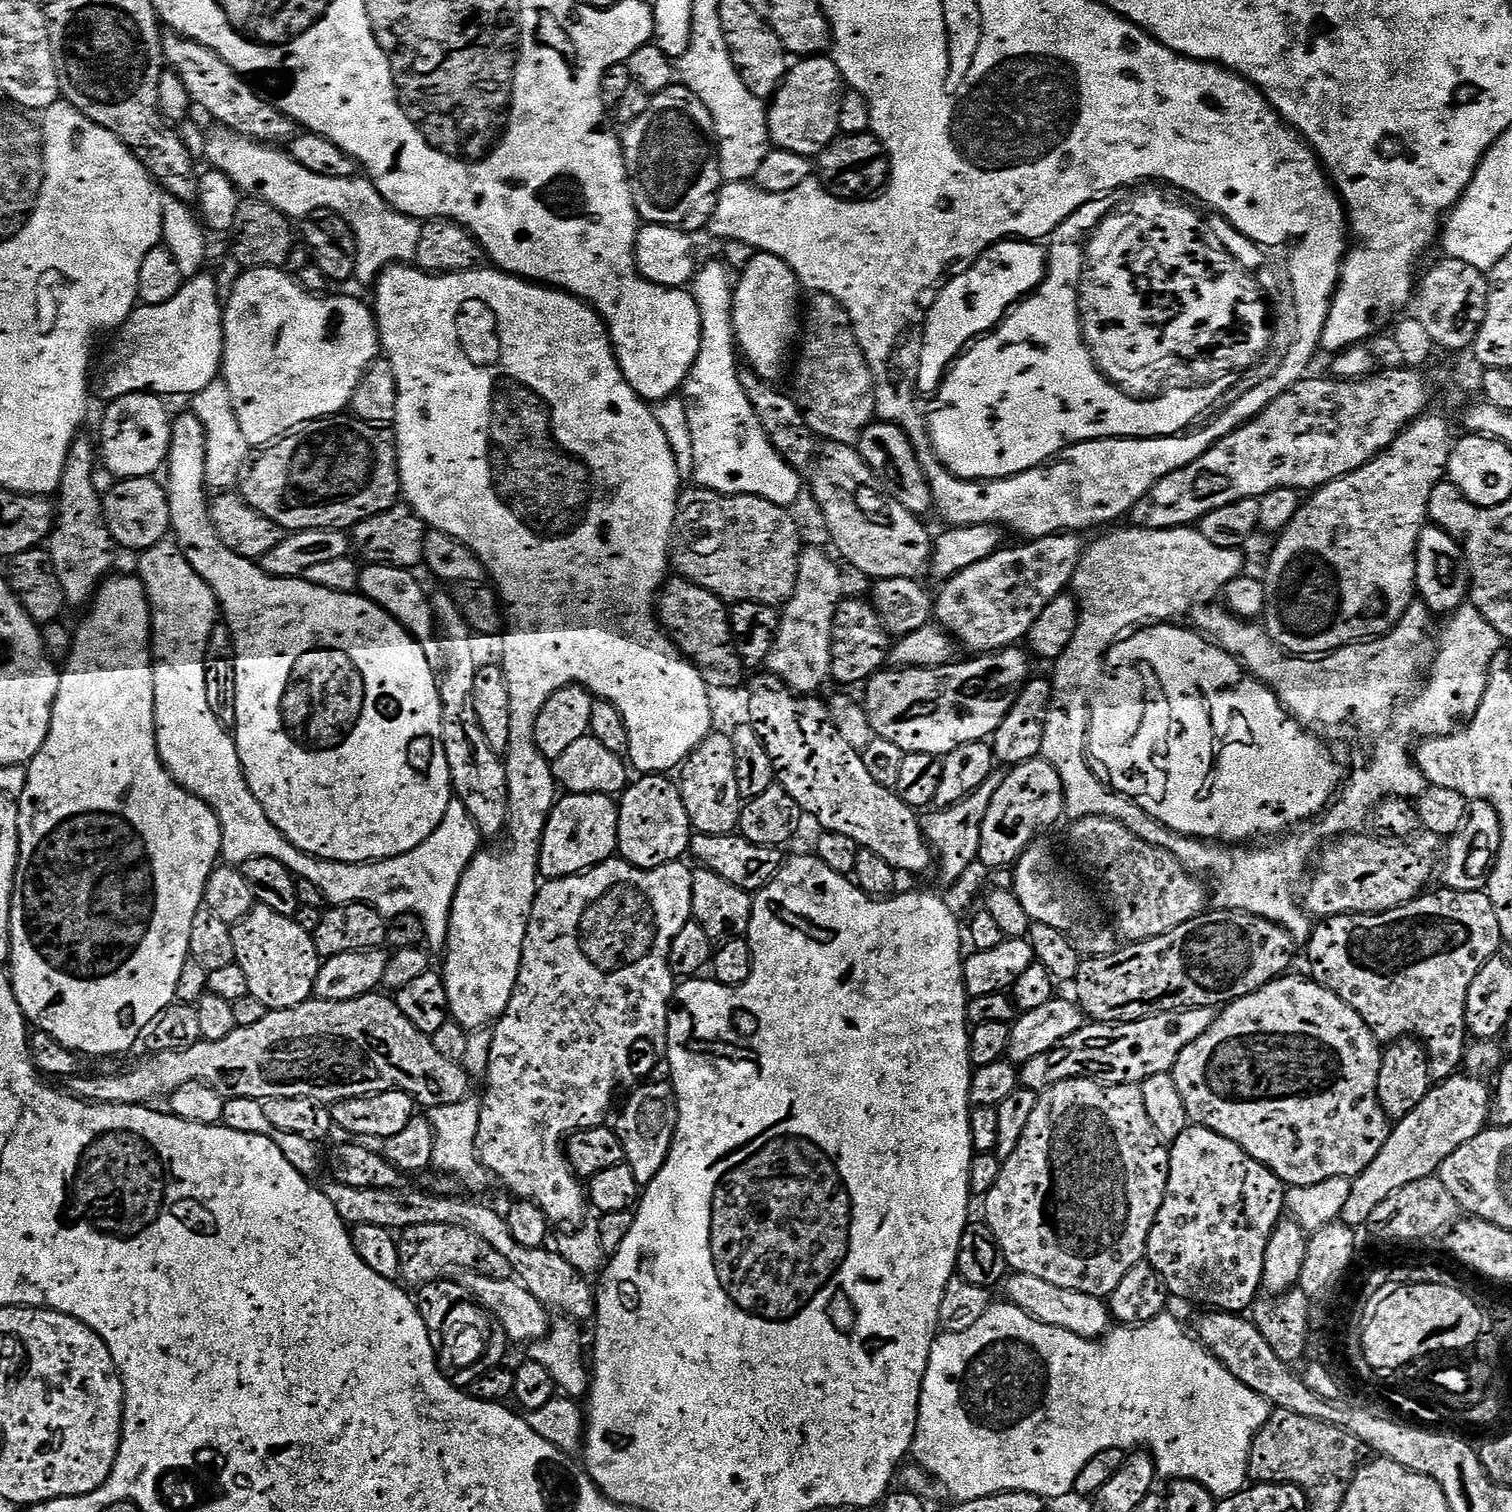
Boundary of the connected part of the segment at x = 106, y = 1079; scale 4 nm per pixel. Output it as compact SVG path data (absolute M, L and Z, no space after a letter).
M369 994L346 1002L330 1002L315 998L293 1008L269 1010L266 1018L254 1026L234 1029L218 1042L201 1040L194 1046L177 1052L158 1052L149 1055L129 1072L116 1072L113 1076L84 1076L77 1074L67 1081L71 1095L90 1104L142 1104L151 1105L152 1100L167 1098L178 1086L186 1082L202 1082L224 1097L225 1101L248 1098L258 1101L274 1098L310 1098L320 1104L333 1105L340 1100L359 1096L373 1096L376 1092L405 1092L410 1094L421 1109L448 1106L462 1102L470 1096L470 1077L460 1062L438 1054L432 1038L420 1032L398 1010L395 999L387 995Z

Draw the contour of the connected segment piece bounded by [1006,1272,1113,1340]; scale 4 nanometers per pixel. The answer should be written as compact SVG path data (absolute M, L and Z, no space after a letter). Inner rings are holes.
M1021 1272L1009 1275L1007 1303L1015 1308L1021 1308L1038 1322L1058 1326L1062 1330L1070 1330L1087 1340L1099 1340L1107 1336L1113 1323L1108 1305L1101 1297L1094 1294L1082 1294L1082 1290L1062 1290L1062 1286L1053 1286L1051 1282L1042 1282L1042 1278L1034 1278Z

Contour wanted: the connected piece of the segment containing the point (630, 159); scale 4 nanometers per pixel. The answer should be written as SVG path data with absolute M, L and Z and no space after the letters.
M676 82L664 92L655 93L648 101L646 114L623 129L622 147L628 185L641 221L680 228L689 234L707 225L722 187L720 157L716 155L710 110L689 88Z

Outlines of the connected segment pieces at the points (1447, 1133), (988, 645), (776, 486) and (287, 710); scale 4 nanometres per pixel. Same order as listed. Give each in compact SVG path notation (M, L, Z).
M1468 1074L1451 1076L1450 1079L1437 1083L1431 1088L1426 1098L1422 1098L1422 1102L1418 1102L1417 1108L1410 1110L1406 1118L1395 1121L1394 1127L1386 1138L1386 1144L1382 1146L1382 1150L1378 1150L1378 1158L1374 1158L1374 1162L1370 1162L1370 1166L1366 1166L1366 1170L1362 1170L1362 1174L1351 1181L1346 1204L1340 1211L1339 1223L1347 1224L1353 1230L1359 1229L1359 1224L1360 1227L1367 1225L1370 1214L1374 1214L1378 1202L1390 1198L1394 1190L1402 1190L1402 1186L1410 1182L1418 1182L1418 1178L1437 1175L1440 1164L1446 1162L1446 1158L1450 1158L1454 1150L1473 1140L1479 1132L1485 1131L1488 1124L1490 1088L1489 1085L1487 1088L1484 1084L1487 1083L1483 1079L1473 1078Z
M1057 534L1041 540L1028 540L1020 542L1017 548L1001 547L1000 551L990 558L974 562L974 566L962 570L962 574L943 581L941 588L944 589L935 593L935 623L939 624L957 645L965 644L972 654L999 652L1002 648L1019 645L1027 637L1030 626L1034 626L1034 618L1038 618L1038 614L1042 614L1042 610L1046 610L1046 606L1071 585L1072 575L1075 574L1086 547L1085 541L1080 539L1076 534Z
M718 262L704 263L697 269L693 281L690 285L690 291L698 304L700 317L702 318L702 338L700 339L700 349L698 350L698 358L694 362L694 366L690 370L688 379L685 380L682 389L682 397L684 396L684 404L688 407L688 436L692 439L692 476L697 485L701 488L709 488L712 492L720 492L723 496L761 496L770 502L774 502L778 506L788 508L800 496L800 476L801 473L795 468L791 468L788 463L778 454L778 450L774 450L774 446L770 442L770 438L762 430L762 426L758 422L758 418L754 414L754 410L750 406L750 398L746 398L746 394L742 390L742 382L740 381L740 368L736 364L736 356L738 360L738 345L736 342L736 334L732 330L732 294L734 291L732 280L728 278L725 268Z
M184 410L181 416L173 415L172 444L168 448L166 472L168 468L168 501L170 502L170 529L174 542L182 550L186 562L194 566L194 570L210 586L216 595L223 623L232 632L232 641L236 647L236 749L242 770L246 774L246 782L250 794L258 798L258 806L266 810L266 818L274 822L274 826L298 850L323 860L337 860L347 864L367 864L378 860L389 860L395 856L414 850L442 822L446 814L446 806L454 799L452 795L452 779L450 766L446 762L446 750L442 746L442 702L440 701L440 685L437 673L432 673L432 664L428 661L425 645L417 642L401 624L382 611L377 604L364 596L351 592L335 592L322 586L314 586L303 578L278 578L268 576L259 563L247 560L234 550L230 550L218 538L218 530L214 530L214 522L210 518L210 492L206 487L206 430L202 422L190 410Z

